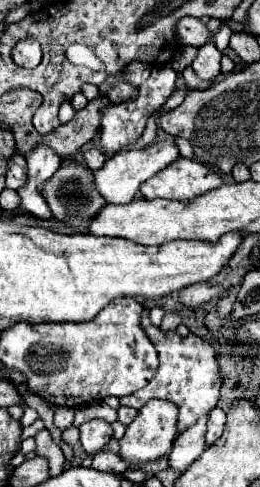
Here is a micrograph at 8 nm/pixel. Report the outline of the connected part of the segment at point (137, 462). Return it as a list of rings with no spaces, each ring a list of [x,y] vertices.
[[[149,401],[139,415],[133,419],[131,425],[127,425],[125,435],[119,439],[119,457],[129,465],[129,467],[143,467],[147,463],[153,463],[157,459],[161,459],[163,455],[167,455],[173,447],[173,441],[177,437],[175,433],[175,417],[177,411],[173,407],[173,403],[167,401]]]

